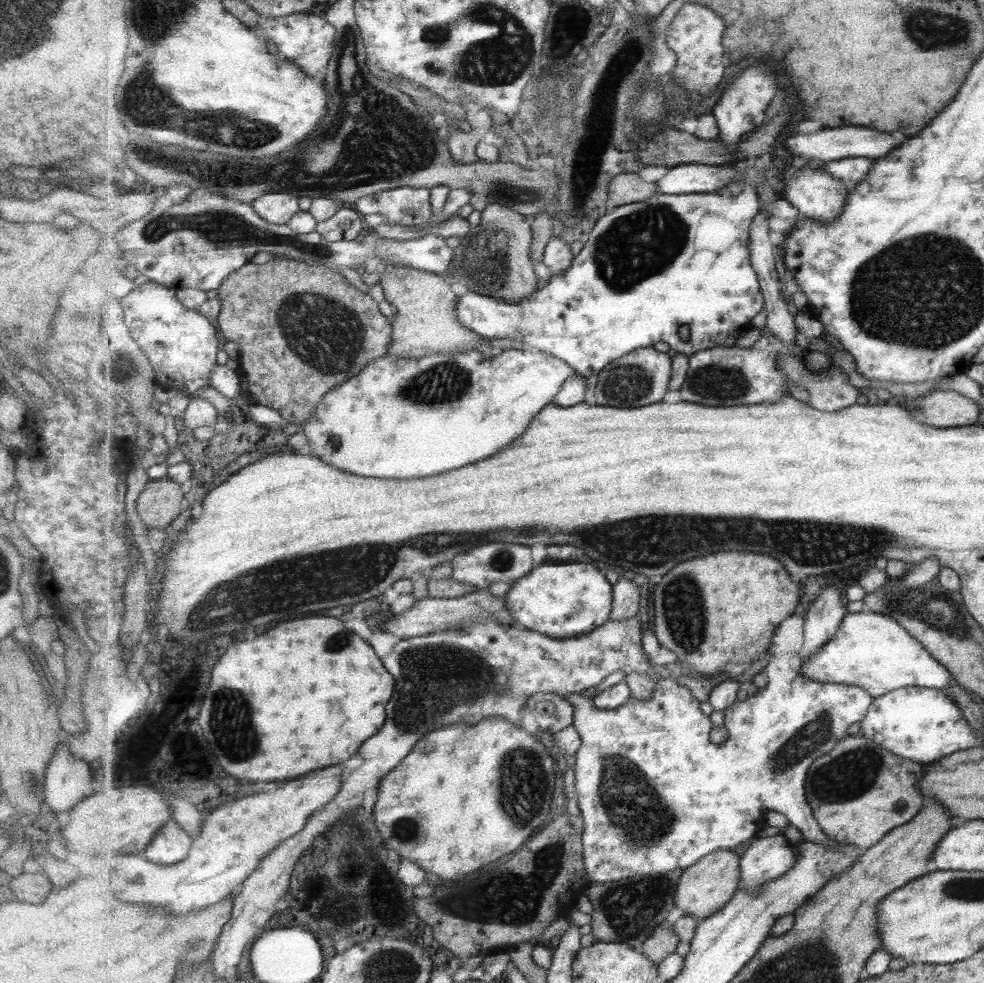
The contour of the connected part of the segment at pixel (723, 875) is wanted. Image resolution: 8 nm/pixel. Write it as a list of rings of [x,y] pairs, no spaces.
[[[719,849],[687,868],[677,887],[676,906],[685,914],[699,917],[701,920],[725,908],[725,905],[740,891],[741,859],[742,856],[736,854],[734,849]]]

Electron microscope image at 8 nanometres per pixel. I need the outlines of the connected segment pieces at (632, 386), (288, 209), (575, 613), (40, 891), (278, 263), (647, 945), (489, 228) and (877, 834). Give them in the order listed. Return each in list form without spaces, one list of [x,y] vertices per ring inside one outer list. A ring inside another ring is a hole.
[[[653,347],[634,350],[625,357],[611,361],[598,373],[594,396],[597,405],[614,408],[639,408],[663,400],[669,392],[672,377],[672,361],[669,354]]]
[[[268,193],[252,204],[267,222],[275,225],[287,225],[299,210],[299,196],[289,193]]]
[[[591,563],[541,564],[527,576],[517,579],[505,597],[506,609],[515,625],[539,631],[550,638],[569,639],[589,635],[593,630],[610,622],[611,612],[614,610],[614,583]]]
[[[21,872],[11,878],[8,884],[15,901],[21,903],[43,902],[53,888],[45,873]]]
[[[281,258],[281,260],[272,259],[267,263],[260,265],[249,263],[243,269],[237,270],[226,279],[218,290],[217,298],[221,302],[220,313],[215,319],[216,325],[221,337],[224,340],[236,342],[241,347],[240,363],[241,373],[244,374],[249,381],[249,394],[254,404],[270,406],[281,413],[281,416],[289,423],[303,424],[305,420],[315,416],[318,406],[331,390],[341,386],[344,382],[350,380],[354,376],[361,374],[363,369],[377,358],[381,358],[389,354],[389,349],[394,337],[394,326],[392,320],[381,314],[379,306],[375,299],[371,298],[370,293],[363,293],[349,284],[345,280],[345,276],[341,276],[335,270],[333,265],[322,265],[296,259]]]
[[[665,921],[660,924],[643,944],[645,953],[657,966],[673,952],[677,952],[680,936],[675,932],[674,925]]]
[[[491,202],[481,213],[480,223],[470,228],[455,248],[454,261],[447,278],[465,285],[471,292],[499,297],[511,304],[531,298],[537,289],[537,274],[530,257],[534,230],[527,222],[527,215],[511,210],[501,202]]]
[[[845,736],[831,753],[817,759],[808,773],[806,791],[815,818],[831,840],[845,845],[855,845],[862,851],[878,845],[894,828],[910,821],[921,808],[921,794],[917,782],[923,774],[923,766],[908,761],[886,750],[881,744],[865,736]]]

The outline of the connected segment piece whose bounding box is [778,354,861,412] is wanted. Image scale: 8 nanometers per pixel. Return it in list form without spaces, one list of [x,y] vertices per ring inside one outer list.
[[[780,354],[778,366],[810,394],[809,404],[822,412],[839,412],[857,404],[858,388],[847,382],[847,373],[831,366],[825,371],[811,371],[804,365],[804,355]]]

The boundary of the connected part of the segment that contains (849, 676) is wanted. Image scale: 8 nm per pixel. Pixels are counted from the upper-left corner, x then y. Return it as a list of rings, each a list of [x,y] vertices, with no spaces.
[[[866,610],[847,614],[838,634],[817,655],[803,664],[798,664],[798,667],[807,678],[821,683],[861,686],[875,698],[899,688],[915,686],[945,691],[953,684],[950,672],[929,655],[922,644],[914,639],[897,619]]]

